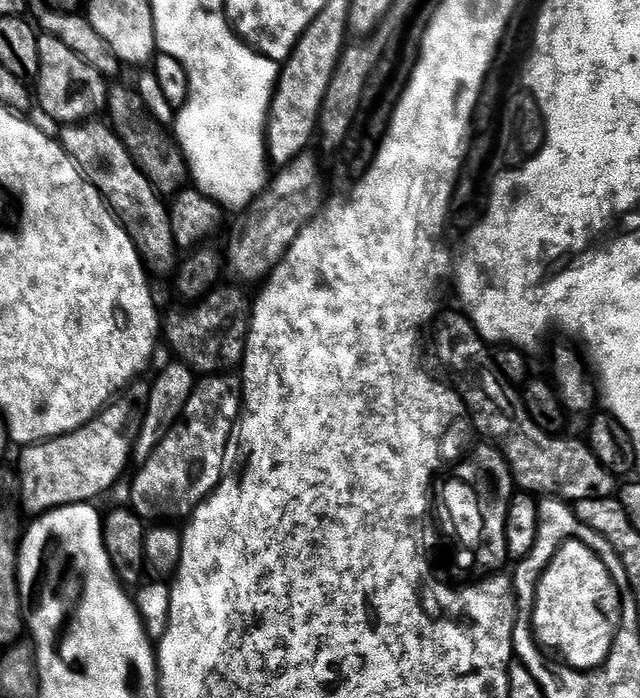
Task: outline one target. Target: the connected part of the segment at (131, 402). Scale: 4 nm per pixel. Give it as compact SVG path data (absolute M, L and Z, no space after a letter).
M137 379L124 389L115 402L88 424L65 436L41 440L23 449L18 467L18 504L35 518L71 504L96 502L120 480L133 459L136 439L144 421L144 408L150 398L151 383Z

